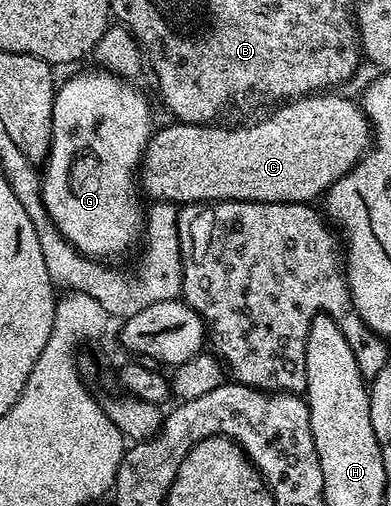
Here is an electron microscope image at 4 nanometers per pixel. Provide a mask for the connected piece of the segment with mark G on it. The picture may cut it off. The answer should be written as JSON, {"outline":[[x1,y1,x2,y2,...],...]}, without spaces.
{"outline":[[107,69,95,70,72,75,56,88,52,144,48,158,42,164,40,196,53,225,81,255,112,261,115,255,124,255,128,247,136,242,139,244,146,231,146,211,143,206,140,208,142,192,135,175,144,148,154,134,154,126,148,103,138,88,131,87,127,78,113,75]]}

